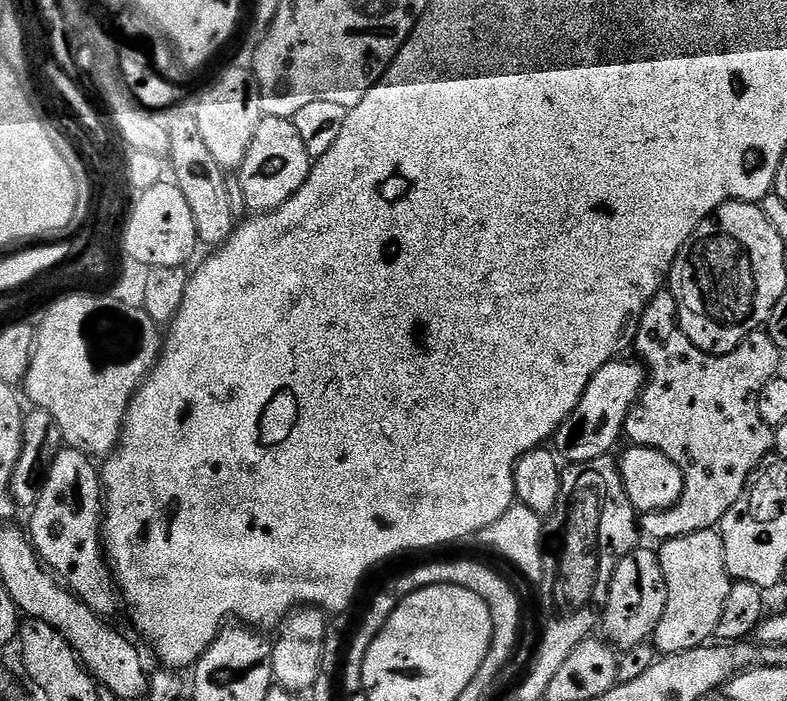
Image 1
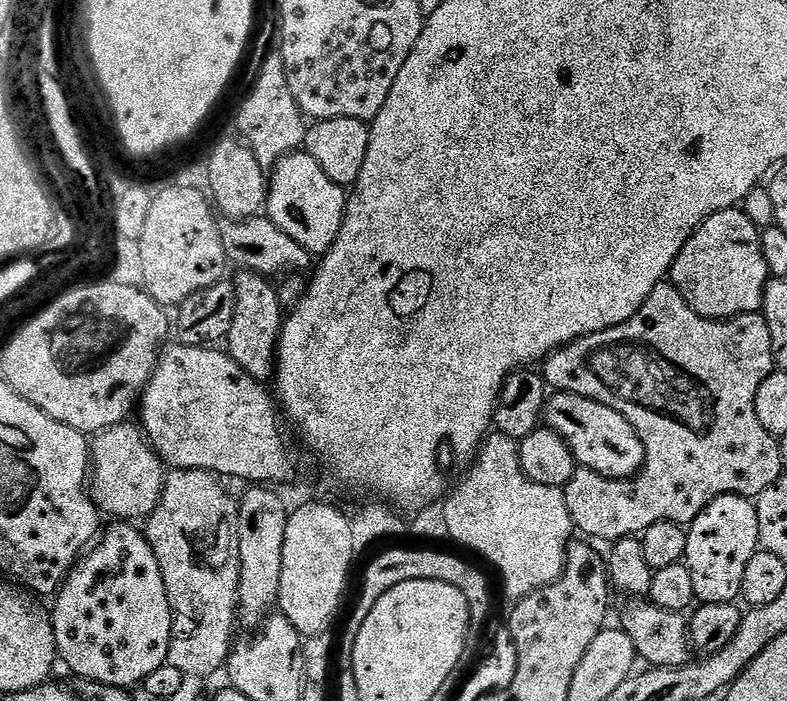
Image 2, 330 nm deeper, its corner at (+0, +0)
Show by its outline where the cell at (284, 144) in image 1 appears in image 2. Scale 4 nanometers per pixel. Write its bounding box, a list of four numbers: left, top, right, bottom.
[266,151,348,254]

